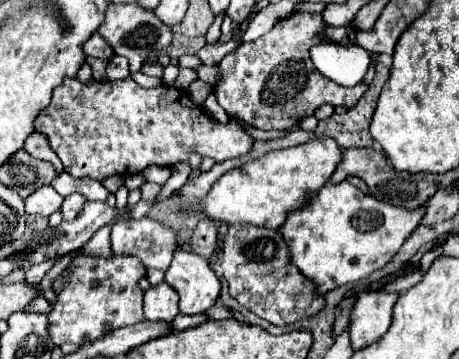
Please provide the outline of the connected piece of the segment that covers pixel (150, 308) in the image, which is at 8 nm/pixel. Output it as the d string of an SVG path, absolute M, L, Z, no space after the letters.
M163 281L145 291L145 319L171 323L179 315L179 297Z

